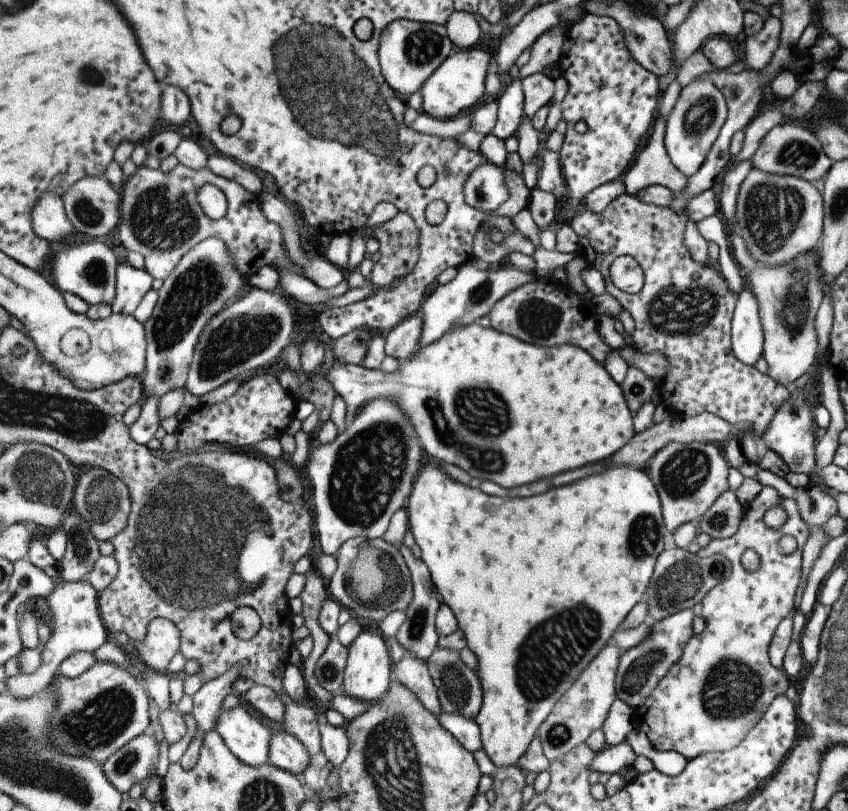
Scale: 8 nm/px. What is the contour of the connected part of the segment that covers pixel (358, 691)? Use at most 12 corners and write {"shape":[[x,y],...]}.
{"shape":[[363,630],[349,648],[347,694],[381,702],[391,656],[381,634]]}

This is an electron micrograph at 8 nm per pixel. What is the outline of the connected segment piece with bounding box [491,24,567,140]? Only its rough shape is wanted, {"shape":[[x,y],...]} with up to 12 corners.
{"shape":[[565,24],[535,42],[529,62],[497,98],[495,130],[507,140],[521,128],[527,98],[521,78],[559,60]]}

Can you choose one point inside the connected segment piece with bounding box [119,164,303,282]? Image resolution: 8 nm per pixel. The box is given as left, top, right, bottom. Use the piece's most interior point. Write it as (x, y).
(161, 218)

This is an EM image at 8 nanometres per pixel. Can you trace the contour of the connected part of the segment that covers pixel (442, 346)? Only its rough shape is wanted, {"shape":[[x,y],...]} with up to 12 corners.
{"shape":[[479,324],[393,374],[329,380],[391,398],[427,458],[505,488],[633,436],[589,352]]}

